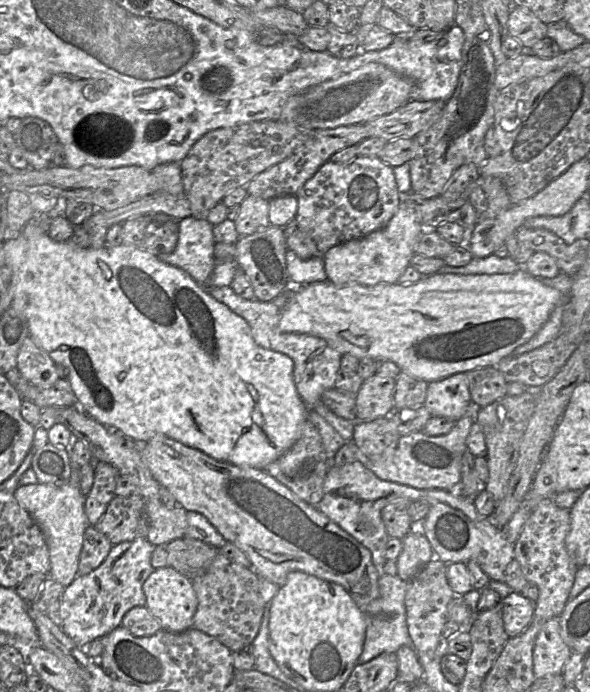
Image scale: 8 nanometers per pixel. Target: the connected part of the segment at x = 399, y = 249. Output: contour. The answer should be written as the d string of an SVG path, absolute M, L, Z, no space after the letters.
M402 201L385 227L364 237L333 246L323 254L327 281L336 286L396 283L409 266L415 254L415 244L423 231L424 227L416 213Z

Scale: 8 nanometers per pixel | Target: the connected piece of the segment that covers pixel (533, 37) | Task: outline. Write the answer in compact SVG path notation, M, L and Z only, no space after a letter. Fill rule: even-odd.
M515 6L509 14L508 32L529 52L536 42L547 36L547 25L527 8Z

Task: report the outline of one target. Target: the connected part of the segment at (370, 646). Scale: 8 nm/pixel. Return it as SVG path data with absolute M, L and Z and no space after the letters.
M384 573L378 579L379 596L365 607L359 608L368 615L368 624L357 664L364 664L382 653L396 653L404 645L413 647L406 623L405 595L408 582L397 575Z

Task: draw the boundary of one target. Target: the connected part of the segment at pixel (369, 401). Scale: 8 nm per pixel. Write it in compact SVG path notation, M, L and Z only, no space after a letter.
M374 374L364 380L356 394L356 421L370 422L385 417L394 407L396 379Z

